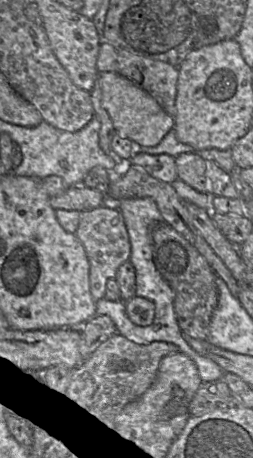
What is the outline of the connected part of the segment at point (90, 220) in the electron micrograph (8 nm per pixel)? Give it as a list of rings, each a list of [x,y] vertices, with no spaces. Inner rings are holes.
[[[100,206],[82,212],[79,227],[75,233],[82,242],[90,265],[90,291],[97,302],[106,294],[107,282],[115,279],[119,267],[130,260],[131,244],[129,233],[120,209]]]

